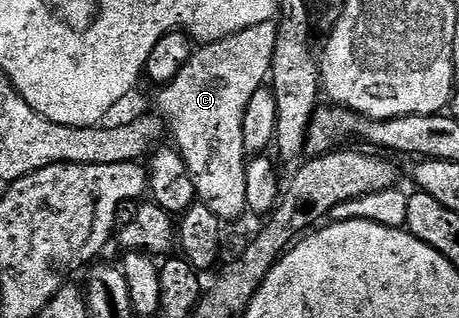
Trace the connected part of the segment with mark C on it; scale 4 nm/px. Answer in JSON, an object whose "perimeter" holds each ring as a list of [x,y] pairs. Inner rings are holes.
{"perimeter":[[[273,21],[253,27],[220,43],[200,48],[189,58],[176,80],[160,90],[157,109],[160,120],[173,132],[172,144],[185,161],[186,173],[197,192],[196,200],[206,205],[223,223],[237,221],[247,213],[247,154],[243,143],[243,115],[251,95],[270,80],[272,56],[275,55],[277,26]]]}

